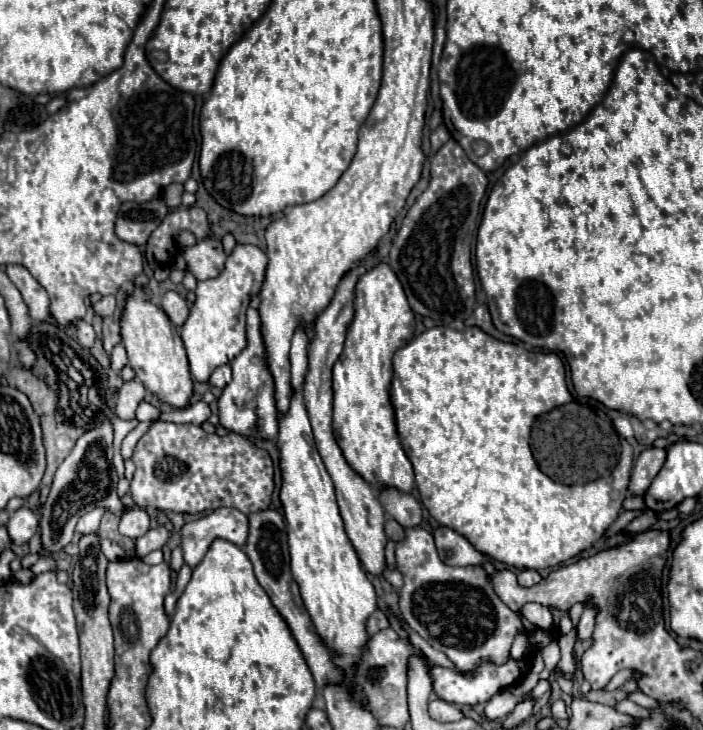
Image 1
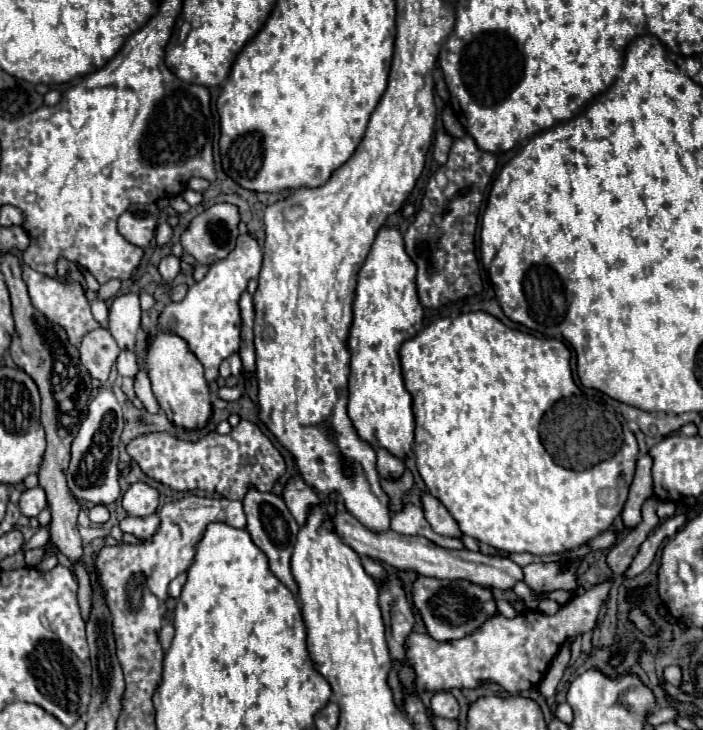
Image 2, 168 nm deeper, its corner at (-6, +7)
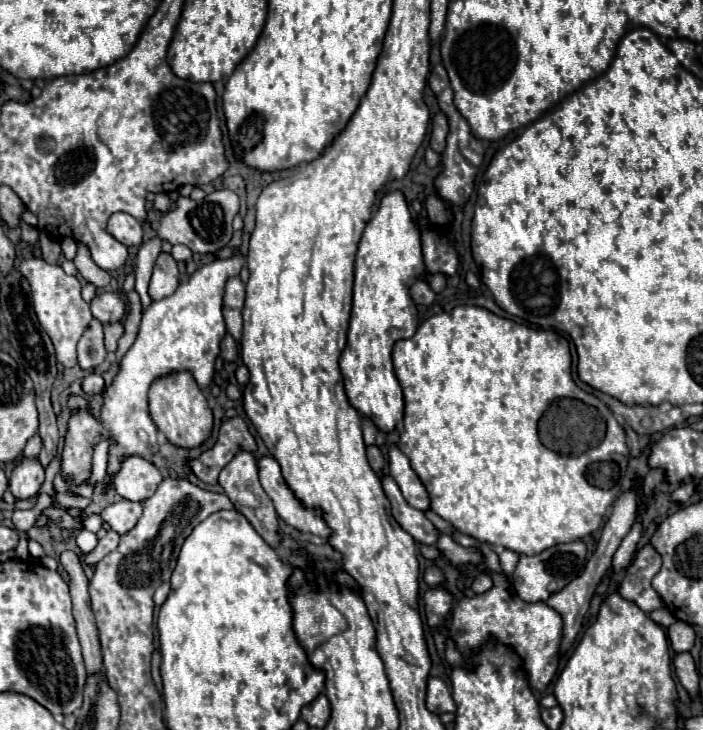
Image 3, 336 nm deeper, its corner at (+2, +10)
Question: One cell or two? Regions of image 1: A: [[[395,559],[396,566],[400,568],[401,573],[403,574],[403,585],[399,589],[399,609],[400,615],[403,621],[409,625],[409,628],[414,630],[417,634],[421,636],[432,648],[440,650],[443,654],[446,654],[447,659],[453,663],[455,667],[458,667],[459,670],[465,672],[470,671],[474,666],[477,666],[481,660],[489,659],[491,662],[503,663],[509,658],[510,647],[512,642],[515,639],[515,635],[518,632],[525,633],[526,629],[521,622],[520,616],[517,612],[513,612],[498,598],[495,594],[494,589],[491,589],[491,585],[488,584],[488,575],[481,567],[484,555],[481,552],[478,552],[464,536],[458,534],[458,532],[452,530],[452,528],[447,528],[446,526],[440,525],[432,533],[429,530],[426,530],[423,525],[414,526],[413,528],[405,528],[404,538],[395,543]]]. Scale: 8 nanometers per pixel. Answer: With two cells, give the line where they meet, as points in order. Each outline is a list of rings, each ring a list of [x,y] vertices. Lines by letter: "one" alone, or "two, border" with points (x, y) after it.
A: two, border (432, 532), (437, 555), (447, 565), (480, 565)

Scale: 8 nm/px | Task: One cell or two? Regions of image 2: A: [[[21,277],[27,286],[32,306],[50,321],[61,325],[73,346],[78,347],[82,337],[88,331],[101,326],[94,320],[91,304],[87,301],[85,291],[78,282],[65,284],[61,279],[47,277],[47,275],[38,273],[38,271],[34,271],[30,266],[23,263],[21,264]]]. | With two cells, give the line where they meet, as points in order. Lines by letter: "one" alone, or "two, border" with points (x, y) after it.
A: one

